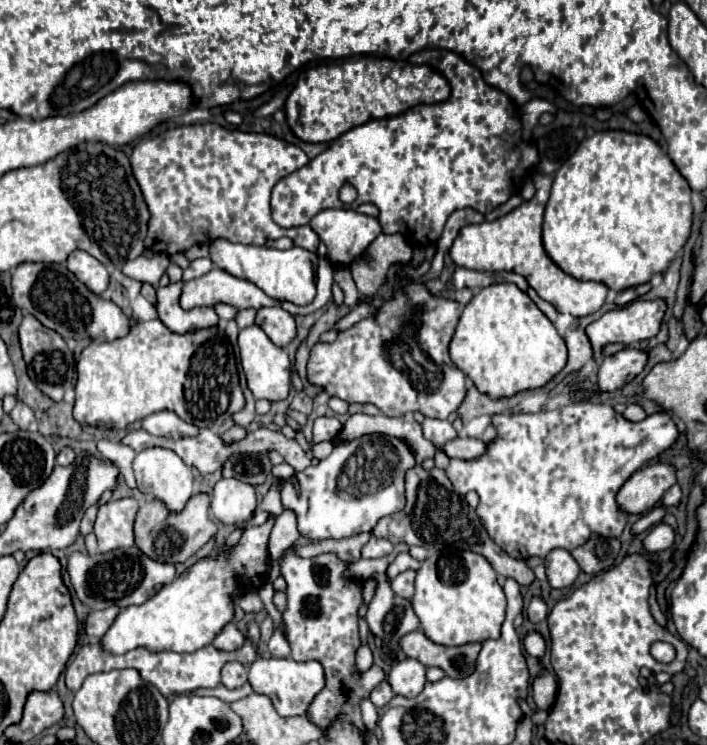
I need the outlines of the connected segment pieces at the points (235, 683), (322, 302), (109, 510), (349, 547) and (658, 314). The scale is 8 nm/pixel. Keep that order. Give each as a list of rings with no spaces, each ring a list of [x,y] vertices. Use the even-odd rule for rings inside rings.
[[[228,662],[224,668],[222,668],[222,684],[228,688],[228,690],[236,690],[240,686],[244,686],[248,680],[248,668],[240,662]]]
[[[322,258],[322,260],[318,262],[316,276],[317,294],[312,304],[308,304],[308,306],[294,306],[294,304],[290,304],[290,302],[282,302],[282,306],[284,306],[292,316],[296,316],[296,314],[306,316],[306,314],[312,314],[312,312],[316,312],[316,310],[320,310],[320,308],[324,308],[324,306],[328,304],[328,300],[330,300],[330,296],[332,296],[330,288],[332,288],[332,282],[334,282],[334,272],[332,272],[332,264],[330,264],[326,258]]]
[[[122,498],[122,500],[110,500],[98,510],[94,534],[98,538],[100,552],[134,546],[132,524],[138,506],[140,504],[134,498]]]
[[[370,532],[358,534],[358,536],[350,536],[350,538],[342,538],[342,540],[320,540],[320,542],[310,542],[308,546],[292,546],[292,552],[296,556],[302,558],[312,558],[312,556],[322,556],[326,552],[338,554],[340,560],[344,560],[346,564],[352,564],[360,558],[360,550],[362,546],[370,540]]]
[[[634,300],[628,306],[610,310],[602,318],[594,320],[592,324],[588,324],[586,326],[586,336],[590,338],[590,344],[592,344],[592,350],[594,350],[594,360],[600,360],[604,346],[608,346],[612,342],[632,344],[632,342],[640,342],[640,340],[648,340],[648,338],[656,336],[660,326],[662,326],[664,310],[666,310],[666,302],[664,300],[654,300],[654,302]]]

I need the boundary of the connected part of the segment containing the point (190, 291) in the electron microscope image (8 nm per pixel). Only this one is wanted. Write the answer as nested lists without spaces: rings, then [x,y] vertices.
[[[212,268],[208,274],[184,282],[182,294],[178,304],[182,308],[190,310],[196,306],[218,306],[218,304],[230,304],[238,310],[246,308],[264,308],[280,304],[272,298],[268,298],[258,286],[254,286],[248,280],[240,280],[222,268]]]

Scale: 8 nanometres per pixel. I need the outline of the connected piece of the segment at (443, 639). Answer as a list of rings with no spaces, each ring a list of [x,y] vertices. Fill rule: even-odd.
[[[436,552],[428,556],[416,574],[416,594],[412,598],[422,632],[436,644],[462,646],[470,642],[496,640],[506,612],[506,596],[496,582],[496,572],[488,560],[476,552]]]

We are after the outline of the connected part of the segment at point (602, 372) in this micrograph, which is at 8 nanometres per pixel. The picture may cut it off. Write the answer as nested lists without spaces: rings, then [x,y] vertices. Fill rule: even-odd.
[[[624,348],[624,352],[604,358],[598,370],[598,390],[614,392],[626,386],[644,370],[646,360],[648,360],[646,352],[634,348]]]

